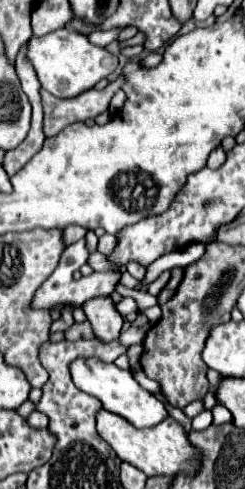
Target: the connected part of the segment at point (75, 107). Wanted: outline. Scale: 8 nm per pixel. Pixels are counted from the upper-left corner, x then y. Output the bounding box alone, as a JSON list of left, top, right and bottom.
[41,76,123,138]

